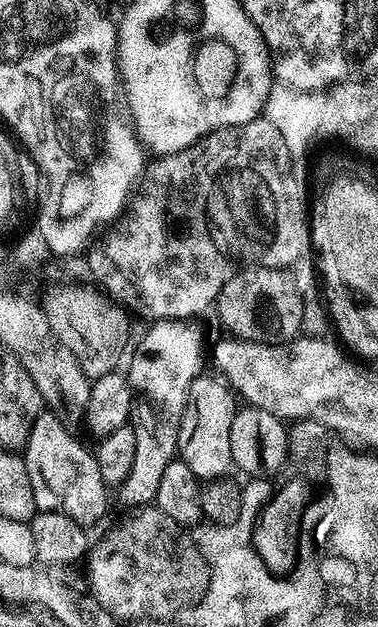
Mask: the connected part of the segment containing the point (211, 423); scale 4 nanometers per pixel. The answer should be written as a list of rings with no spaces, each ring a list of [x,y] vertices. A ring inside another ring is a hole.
[[[207,372],[194,378],[189,384],[187,403],[179,421],[178,461],[183,462],[189,472],[193,472],[200,480],[222,477],[230,471],[227,469],[232,469],[233,466],[229,428],[233,428],[237,398],[226,381],[215,378],[210,378]]]

